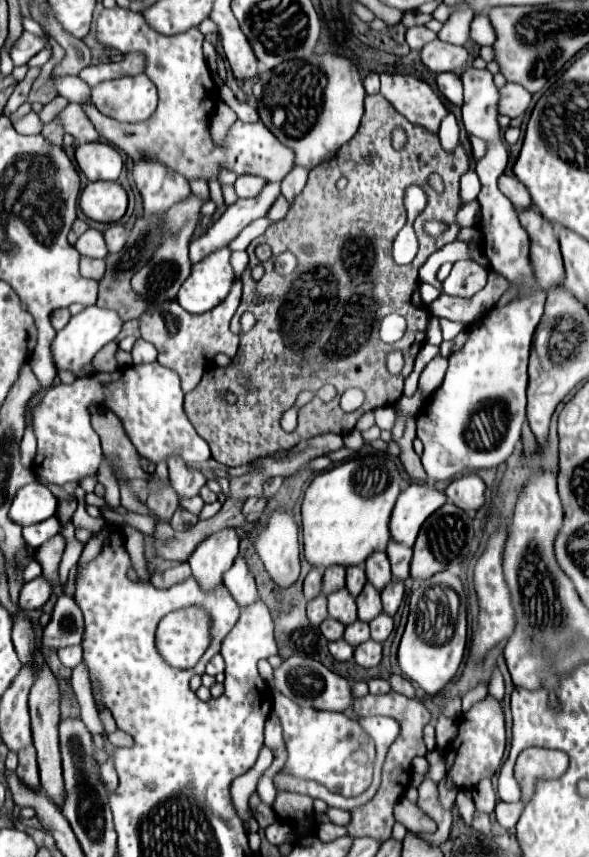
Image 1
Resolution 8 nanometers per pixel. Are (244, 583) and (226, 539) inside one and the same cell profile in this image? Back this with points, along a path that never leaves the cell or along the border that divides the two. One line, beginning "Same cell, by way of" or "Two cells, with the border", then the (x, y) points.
Two cells, with the border (223, 584), (224, 574), (233, 566), (233, 563), (235, 562), (235, 559), (238, 556)

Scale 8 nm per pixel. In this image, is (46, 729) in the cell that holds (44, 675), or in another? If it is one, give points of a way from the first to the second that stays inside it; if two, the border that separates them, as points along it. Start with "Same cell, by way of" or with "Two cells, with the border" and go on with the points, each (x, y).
Same cell, by way of (43, 702)

